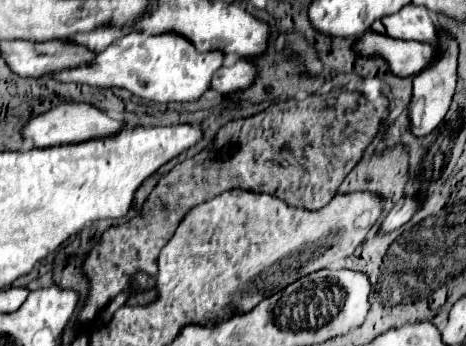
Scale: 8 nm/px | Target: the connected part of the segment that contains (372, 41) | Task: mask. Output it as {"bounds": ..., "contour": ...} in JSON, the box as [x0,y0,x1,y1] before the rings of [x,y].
{"bounds":[360,32,440,76],"contour":[[[366,32],[360,36],[360,52],[376,52],[388,60],[390,70],[400,76],[416,76],[426,70],[440,56],[438,44],[420,44],[420,42],[402,42],[392,40],[390,36]]]}

